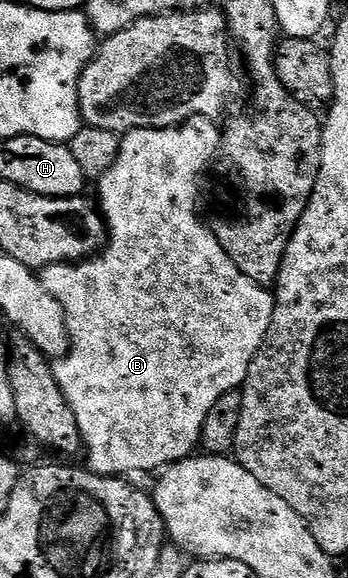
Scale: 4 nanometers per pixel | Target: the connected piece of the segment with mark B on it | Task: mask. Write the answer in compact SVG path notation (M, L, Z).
M196 117L190 118L188 122L182 122L179 126L169 126L166 130L125 131L121 139L121 151L115 160L115 164L111 164L111 168L107 168L107 172L103 172L103 176L96 179L95 182L95 186L97 186L95 198L99 203L101 213L105 215L105 228L107 231L105 249L100 254L85 259L84 262L57 262L53 266L46 266L44 270L40 271L39 277L43 288L47 288L47 292L51 292L55 296L55 300L59 300L59 304L63 308L65 319L69 325L69 353L63 358L56 359L55 365L53 366L53 375L63 392L63 396L67 396L67 402L71 404L71 410L75 412L75 420L79 424L79 432L81 433L83 454L84 457L89 457L87 466L94 474L100 474L102 476L129 476L132 470L154 470L154 472L157 472L174 462L180 462L182 458L190 457L198 449L201 441L203 420L207 420L207 412L211 412L211 404L215 404L215 400L219 400L219 396L223 396L235 388L244 387L245 377L249 375L249 366L253 362L253 357L261 351L262 346L265 345L265 338L269 335L269 326L273 323L274 295L266 287L260 286L258 282L251 280L247 276L243 276L243 272L239 272L235 260L231 260L231 256L227 256L223 244L219 244L219 240L213 235L212 230L209 229L203 214L197 211L197 197L201 194L201 177L204 176L205 169L212 162L214 165L215 159L218 157L221 149L221 130L217 125L218 123L216 121Z

